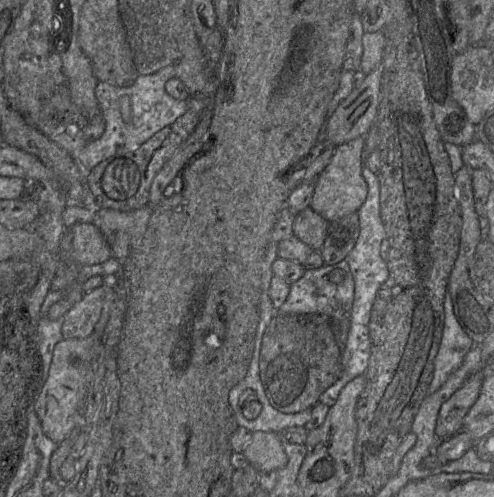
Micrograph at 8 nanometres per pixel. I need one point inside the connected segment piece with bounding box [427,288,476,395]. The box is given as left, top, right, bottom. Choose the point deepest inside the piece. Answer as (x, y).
(455, 344)

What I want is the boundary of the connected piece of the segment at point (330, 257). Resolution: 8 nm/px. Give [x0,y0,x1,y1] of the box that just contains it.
[320,211,360,264]

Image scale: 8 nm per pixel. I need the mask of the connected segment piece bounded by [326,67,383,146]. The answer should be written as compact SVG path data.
M378 67L367 74L362 84L354 87L331 116L326 139L335 146L365 137L376 122L382 73L382 67Z

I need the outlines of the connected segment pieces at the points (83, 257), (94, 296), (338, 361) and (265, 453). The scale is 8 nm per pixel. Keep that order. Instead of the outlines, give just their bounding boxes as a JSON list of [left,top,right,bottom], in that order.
[[69,223,113,265],[63,286,104,339],[260,313,343,414],[242,432,288,472]]

